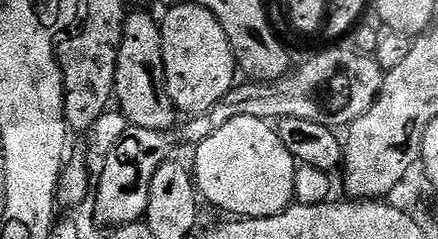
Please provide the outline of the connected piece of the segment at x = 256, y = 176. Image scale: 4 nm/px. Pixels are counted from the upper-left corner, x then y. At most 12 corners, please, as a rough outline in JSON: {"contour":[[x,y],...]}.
{"contour":[[262,118],[195,145],[197,193],[232,218],[282,214],[298,161]]}

